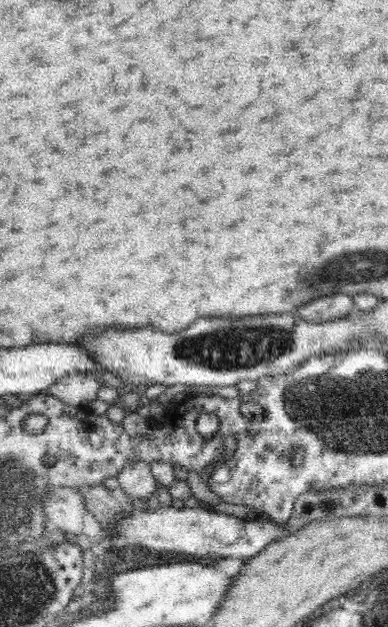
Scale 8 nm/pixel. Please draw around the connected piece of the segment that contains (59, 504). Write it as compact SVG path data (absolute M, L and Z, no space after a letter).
M60 487L52 489L45 500L45 520L75 538L84 528L84 516L89 511L82 493L78 490Z

